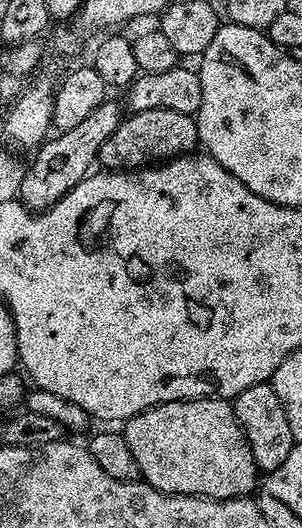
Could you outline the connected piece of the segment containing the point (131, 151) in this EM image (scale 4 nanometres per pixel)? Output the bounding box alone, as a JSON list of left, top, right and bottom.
[97,109,198,172]

